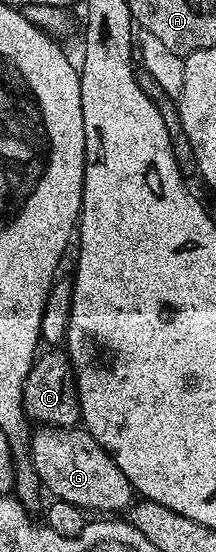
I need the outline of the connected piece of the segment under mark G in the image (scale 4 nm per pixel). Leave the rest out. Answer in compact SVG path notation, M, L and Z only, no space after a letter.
M41 426L32 431L31 470L36 470L35 478L55 498L70 501L70 505L83 507L85 512L104 511L100 513L127 512L134 502L134 492L126 473L118 469L108 451L90 432L74 427Z

